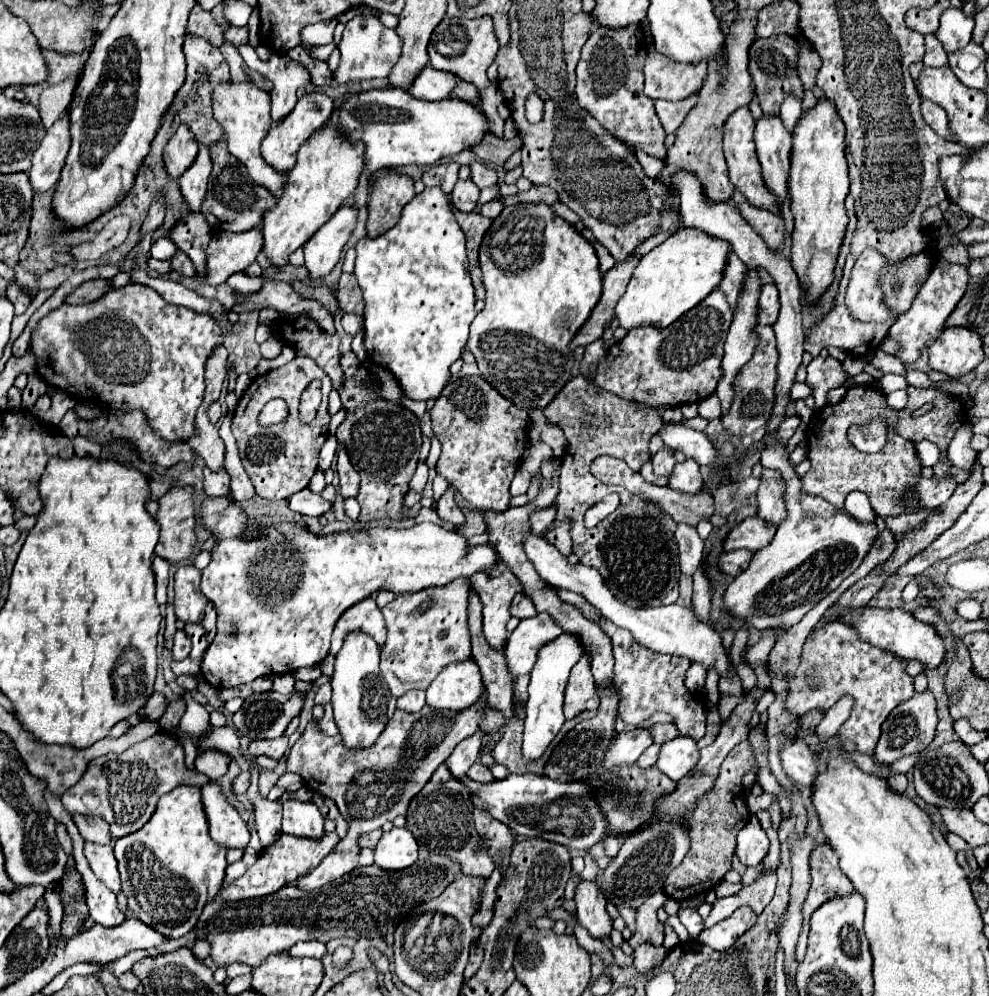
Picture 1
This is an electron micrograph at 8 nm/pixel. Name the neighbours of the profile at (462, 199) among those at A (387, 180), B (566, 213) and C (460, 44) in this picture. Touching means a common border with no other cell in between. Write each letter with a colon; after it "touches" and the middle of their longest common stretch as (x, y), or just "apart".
A: apart
B: apart
C: apart

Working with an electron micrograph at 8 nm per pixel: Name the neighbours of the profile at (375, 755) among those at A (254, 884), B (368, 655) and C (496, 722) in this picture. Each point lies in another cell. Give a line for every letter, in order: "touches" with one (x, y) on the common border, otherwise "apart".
A: touches (319, 863)
B: touches (372, 744)
C: touches (482, 717)

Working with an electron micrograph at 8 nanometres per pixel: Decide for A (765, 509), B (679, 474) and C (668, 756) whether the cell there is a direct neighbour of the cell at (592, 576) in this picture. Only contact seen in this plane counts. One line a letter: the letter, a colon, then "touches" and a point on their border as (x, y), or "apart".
A: apart
B: apart
C: apart

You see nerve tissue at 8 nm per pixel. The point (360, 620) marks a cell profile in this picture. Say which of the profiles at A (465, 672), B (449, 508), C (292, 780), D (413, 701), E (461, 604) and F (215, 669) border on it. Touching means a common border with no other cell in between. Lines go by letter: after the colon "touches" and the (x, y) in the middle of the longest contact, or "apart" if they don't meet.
A: apart
B: apart
C: apart
D: apart
E: touches (386, 628)
F: touches (342, 615)

